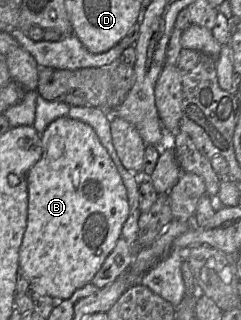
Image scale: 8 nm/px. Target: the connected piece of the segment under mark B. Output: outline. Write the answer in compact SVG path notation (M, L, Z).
M68 116L60 117L51 122L41 134L41 143L42 156L28 172L27 227L19 250L19 269L29 282L30 292L47 295L54 300L66 300L69 299L77 289L91 283L106 257L111 253L121 237L122 227L129 214L127 190L109 153L100 142L94 129L87 123L71 119Z

